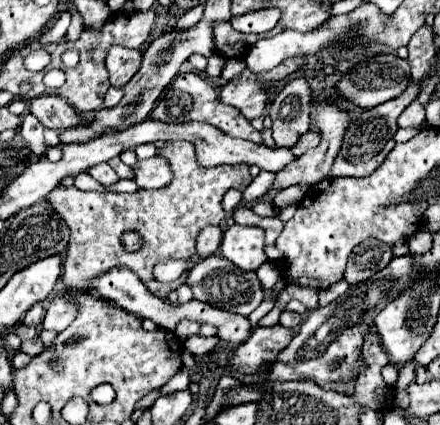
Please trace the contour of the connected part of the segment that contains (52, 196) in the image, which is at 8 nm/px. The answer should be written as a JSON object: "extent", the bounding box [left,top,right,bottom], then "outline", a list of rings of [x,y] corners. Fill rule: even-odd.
{"extent":[45,141,253,297],"outline":[[[171,141],[163,149],[159,149],[157,155],[167,159],[171,169],[173,169],[173,179],[169,181],[169,185],[165,185],[161,189],[139,189],[135,193],[97,193],[97,191],[81,191],[77,187],[57,185],[53,189],[53,193],[49,193],[45,197],[45,201],[65,219],[65,223],[71,229],[71,239],[69,239],[67,257],[65,257],[65,275],[63,275],[65,287],[75,289],[75,285],[87,285],[91,279],[95,279],[105,269],[125,265],[141,277],[143,285],[153,295],[167,297],[167,293],[177,289],[185,281],[185,277],[181,277],[181,281],[175,281],[175,283],[159,283],[159,281],[153,279],[155,263],[161,261],[161,259],[187,259],[187,271],[193,269],[201,261],[201,257],[195,251],[195,239],[197,239],[199,231],[207,225],[219,225],[225,219],[225,211],[221,207],[221,199],[223,199],[225,191],[229,191],[231,187],[239,189],[239,191],[245,191],[249,187],[249,183],[253,181],[253,177],[249,173],[249,165],[245,165],[245,163],[241,163],[241,165],[221,165],[221,167],[213,167],[213,169],[199,167],[197,161],[195,161],[195,147],[189,141]],[[127,229],[133,229],[133,231],[143,235],[145,243],[143,243],[141,251],[127,253],[123,249],[121,235]]]}

